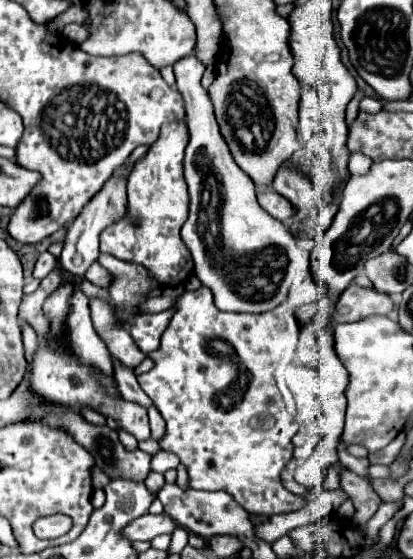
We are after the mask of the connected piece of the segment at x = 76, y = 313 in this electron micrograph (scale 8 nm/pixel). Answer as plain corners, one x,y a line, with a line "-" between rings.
78,286
74,290
74,296
70,298
70,314
66,324
72,352
80,358
80,362
96,366
104,374
112,376
110,354
108,350
104,350
104,342
100,342
100,336
92,326
88,298
78,290

